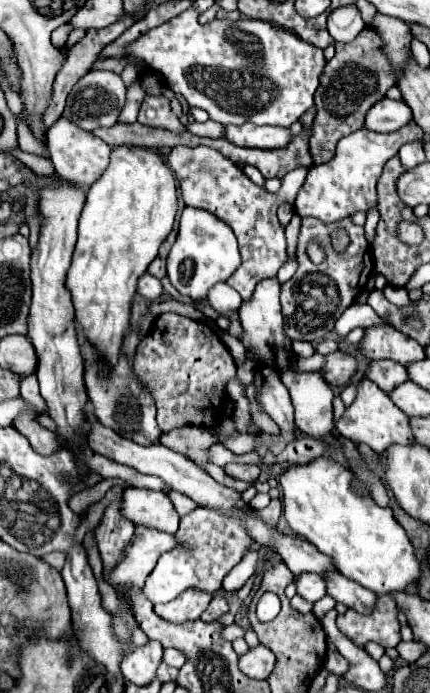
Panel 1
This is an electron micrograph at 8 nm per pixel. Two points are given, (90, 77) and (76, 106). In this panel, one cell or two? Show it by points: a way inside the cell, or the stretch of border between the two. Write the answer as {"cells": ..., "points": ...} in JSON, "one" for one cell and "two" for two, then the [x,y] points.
{"cells":"one","points":[[78,91]]}

